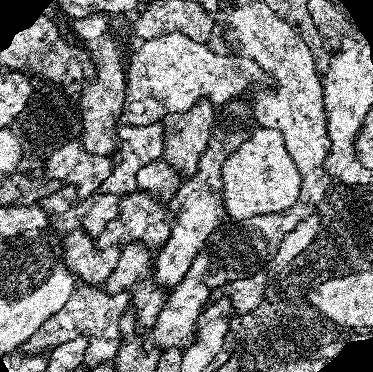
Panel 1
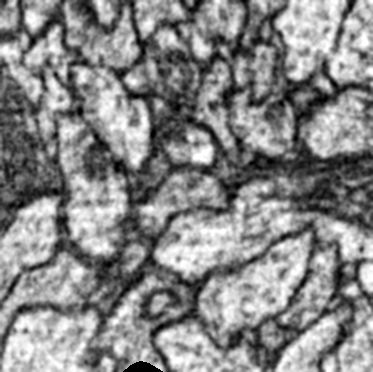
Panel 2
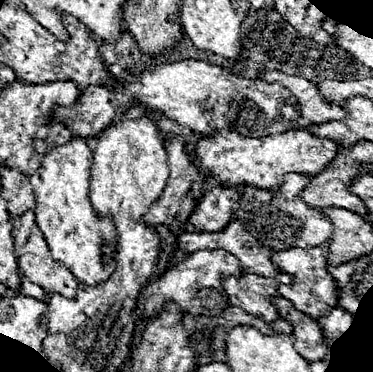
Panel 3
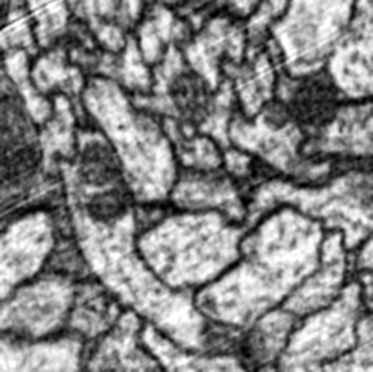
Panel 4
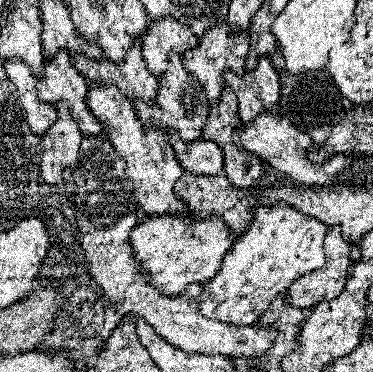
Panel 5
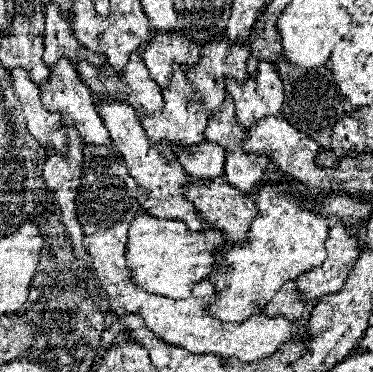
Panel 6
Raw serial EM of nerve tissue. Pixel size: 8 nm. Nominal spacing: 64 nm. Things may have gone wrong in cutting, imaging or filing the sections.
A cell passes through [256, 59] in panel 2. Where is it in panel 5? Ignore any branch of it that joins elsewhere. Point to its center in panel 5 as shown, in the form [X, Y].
[259, 91]

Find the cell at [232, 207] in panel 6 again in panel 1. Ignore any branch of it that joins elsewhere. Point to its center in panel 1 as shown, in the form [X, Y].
[187, 134]

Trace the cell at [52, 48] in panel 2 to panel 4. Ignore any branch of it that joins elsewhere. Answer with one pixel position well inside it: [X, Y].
[52, 72]

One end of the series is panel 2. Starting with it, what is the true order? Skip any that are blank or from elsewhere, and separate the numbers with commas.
2, 3, 4, 5, 6, 1

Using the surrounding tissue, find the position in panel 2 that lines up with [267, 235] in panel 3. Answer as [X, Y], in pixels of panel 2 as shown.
[194, 92]

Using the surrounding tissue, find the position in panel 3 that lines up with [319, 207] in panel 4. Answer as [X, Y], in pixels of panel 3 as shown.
[107, 294]

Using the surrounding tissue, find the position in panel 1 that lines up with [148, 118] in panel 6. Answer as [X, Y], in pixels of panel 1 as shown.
[147, 254]

